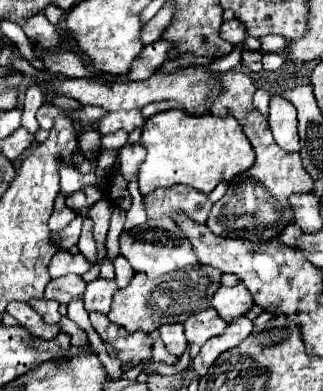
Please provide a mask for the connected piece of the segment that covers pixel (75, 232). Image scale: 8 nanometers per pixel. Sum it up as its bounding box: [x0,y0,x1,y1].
[52,216,82,250]

